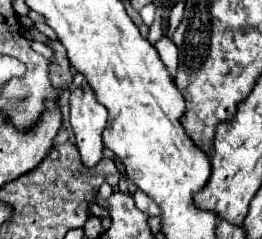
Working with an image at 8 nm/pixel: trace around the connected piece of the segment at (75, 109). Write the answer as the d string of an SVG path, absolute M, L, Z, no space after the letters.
M82 84L70 94L70 124L76 136L82 162L94 166L102 160L102 130L106 126L106 108L94 98L94 90Z

